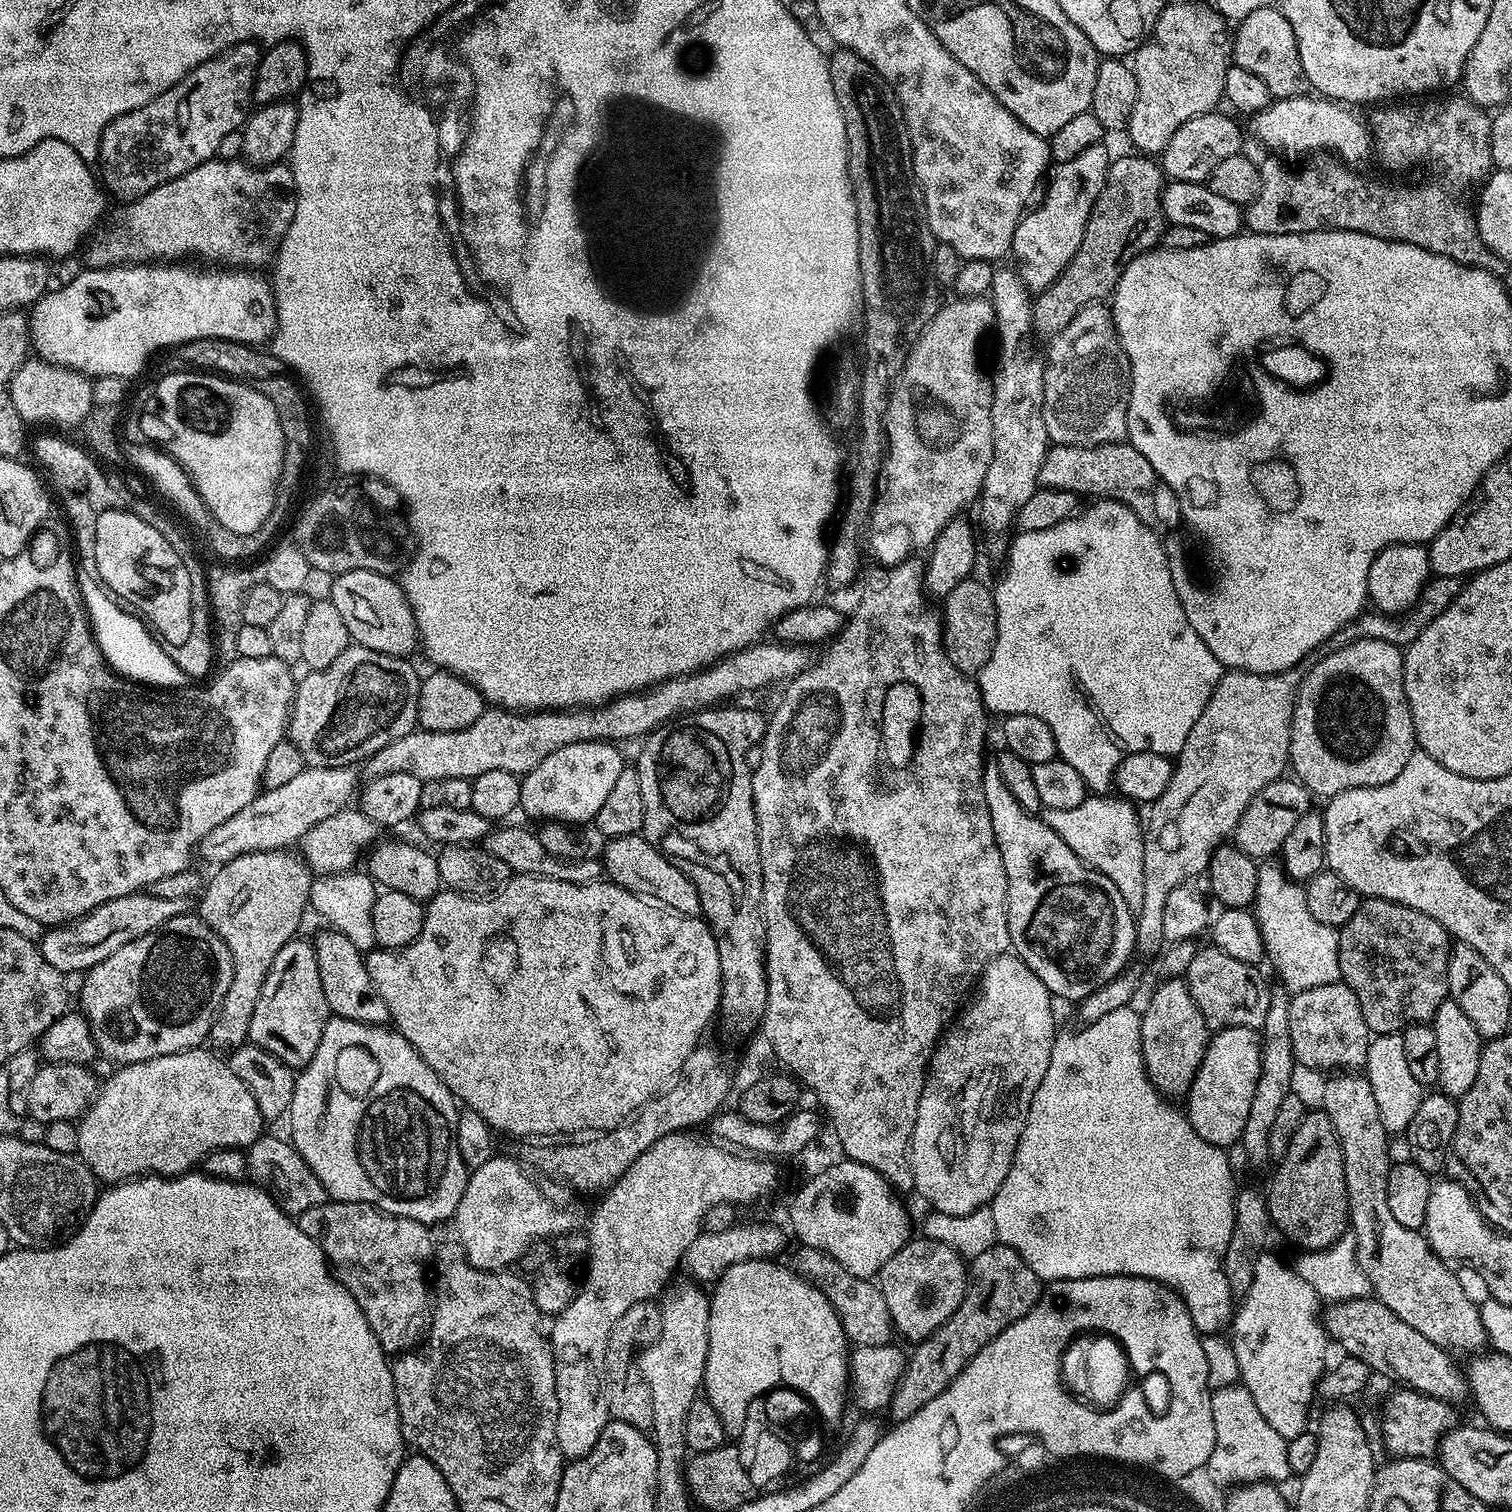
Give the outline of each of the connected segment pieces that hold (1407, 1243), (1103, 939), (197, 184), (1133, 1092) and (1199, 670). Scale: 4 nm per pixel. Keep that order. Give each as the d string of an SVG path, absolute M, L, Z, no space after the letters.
M1340 1070L1329 1075L1326 1080L1326 1091L1323 1095L1322 1111L1330 1118L1336 1131L1336 1137L1342 1150L1342 1162L1346 1174L1346 1194L1348 1195L1348 1219L1350 1234L1356 1239L1356 1257L1372 1284L1375 1299L1381 1300L1402 1322L1407 1322L1418 1330L1425 1338L1430 1338L1438 1347L1449 1353L1468 1352L1476 1354L1480 1347L1488 1344L1488 1335L1482 1326L1480 1309L1477 1301L1468 1297L1464 1284L1451 1272L1449 1265L1428 1244L1428 1237L1423 1231L1402 1226L1394 1218L1386 1199L1386 1182L1388 1172L1392 1169L1393 1157L1388 1157L1388 1140L1390 1134L1386 1126L1382 1126L1382 1117L1378 1115L1378 1102L1374 1098L1374 1090L1370 1090L1368 1077L1352 1070Z
M994 762L984 765L982 790L986 794L986 806L990 810L990 822L1002 854L1002 866L1006 866L1006 890L1008 891L1008 925L1011 947L1015 955L1038 974L1053 997L1079 1002L1098 986L1116 979L1129 967L1128 959L1136 952L1136 916L1126 906L1126 898L1118 894L1118 886L1098 870L1094 870L1039 815L1030 813L1010 794L1002 774Z
M213 158L211 160L207 160L206 162L202 162L198 166L194 166L194 170L186 170L186 174L182 174L178 178L174 178L170 182L166 182L162 186L154 186L154 190L150 190L146 194L142 194L139 196L138 199L136 200L130 200L124 203L121 203L119 206L120 208L116 208L107 213L101 219L100 223L96 225L94 231L89 235L86 243L83 245L82 248L82 253L84 252L84 260L85 260L85 265L87 265L88 268L110 268L113 266L127 266L130 264L146 264L149 262L180 262L183 261L185 258L192 258L188 256L201 256L202 259L201 261L204 262L219 262L221 265L224 266L235 266L238 268L246 268L249 270L260 270L263 268L260 268L263 266L264 263L271 261L273 257L275 257L276 253L280 251L280 244L284 241L284 235L286 234L286 230L290 230L290 222L294 218L294 210L296 209L296 187L294 186L294 174L292 173L291 167L287 163L281 162L279 164L266 164L263 166L257 166L254 164L249 164L245 162L243 159L237 158L237 160L220 160L221 158Z
M1129 1006L1110 1010L1110 1014L1105 1014L1102 1018L1087 1021L1080 1026L1084 1028L1077 1032L1061 1031L1057 1035L1050 1054L1050 1066L1046 1066L1046 1074L1030 1102L1026 1126L1010 1162L1010 1174L1006 1174L1006 1182L998 1186L998 1194L994 1194L990 1205L994 1214L996 1239L999 1243L1018 1250L1026 1266L1030 1266L1030 1270L1034 1270L1034 1274L1038 1274L1042 1282L1081 1280L1095 1276L1141 1276L1147 1280L1155 1280L1157 1284L1166 1285L1182 1298L1197 1332L1220 1334L1231 1325L1234 1315L1234 1297L1226 1282L1224 1255L1228 1249L1230 1234L1234 1230L1234 1202L1238 1184L1232 1181L1229 1153L1206 1142L1206 1138L1198 1138L1187 1115L1181 1109L1179 1112L1172 1105L1175 1103L1153 1086L1142 1058L1141 1013L1134 1009L1135 1007Z
M1097 499L1093 508L1081 511L1079 514L1072 516L1068 520L1058 522L1054 526L1050 526L1050 530L1034 530L1033 532L1021 532L1013 535L1010 543L1006 548L1006 561L1008 565L1004 568L1004 580L1000 580L994 584L992 597L994 598L994 606L996 607L996 641L994 642L994 650L990 662L986 662L986 666L982 666L982 670L978 673L978 683L980 685L980 696L984 699L984 706L989 713L1003 714L1004 716L1013 716L1014 714L1034 714L1034 718L1042 718L1042 722L1046 722L1046 726L1050 726L1050 730L1054 734L1054 742L1056 743L1056 755L1059 759L1064 760L1070 766L1074 766L1074 770L1078 770L1078 774L1084 779L1084 785L1093 793L1104 794L1113 787L1114 773L1117 766L1122 762L1122 758L1126 758L1130 754L1138 754L1139 752L1153 752L1154 754L1162 754L1169 758L1175 758L1180 755L1182 746L1186 746L1186 738L1190 735L1190 729L1194 726L1194 722L1198 722L1202 710L1206 710L1206 702L1210 702L1210 694L1214 694L1214 686L1218 686L1221 676L1224 675L1226 669L1223 664L1218 662L1218 658L1214 658L1214 654L1210 654L1210 649L1206 646L1206 642L1202 642L1202 638L1198 638L1198 634L1194 628L1190 626L1190 618L1186 618L1186 610L1182 610L1182 602L1178 598L1178 590L1176 589L1177 577L1172 576L1174 573L1173 565L1168 559L1166 544L1156 537L1156 528L1142 523L1138 518L1138 514L1134 514L1134 510L1130 510L1122 502L1117 500Z

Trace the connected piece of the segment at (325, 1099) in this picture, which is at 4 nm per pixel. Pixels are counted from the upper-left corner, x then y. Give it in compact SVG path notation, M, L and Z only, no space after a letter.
M332 1016L329 1019L328 1025L322 1030L322 1042L318 1042L318 1050L314 1050L314 1058L310 1058L306 1067L299 1069L292 1105L288 1107L287 1115L287 1119L292 1120L291 1144L298 1150L298 1154L302 1154L302 1158L306 1158L310 1170L318 1174L318 1182L322 1182L332 1200L373 1204L375 1208L380 1208L384 1212L410 1218L414 1222L422 1222L429 1226L440 1224L443 1220L451 1221L458 1210L458 1202L462 1202L462 1192L466 1190L470 1170L462 1162L462 1154L458 1152L456 1123L459 1117L456 1097L442 1082L442 1078L438 1078L438 1074L420 1057L418 1050L410 1046L410 1042L401 1032L397 1032L392 1026L354 1022L341 1016Z

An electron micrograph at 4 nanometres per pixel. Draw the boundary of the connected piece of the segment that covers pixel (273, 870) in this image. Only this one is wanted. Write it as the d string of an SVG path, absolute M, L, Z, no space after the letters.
M275 848L265 852L247 852L230 862L219 865L215 869L212 881L205 883L202 895L199 897L200 909L198 915L205 920L226 942L226 946L232 955L234 974L230 982L230 990L226 990L226 998L220 1003L220 1009L216 1012L216 1021L212 1023L210 1033L211 1043L216 1043L217 1049L231 1050L239 1048L248 1040L250 1030L250 1018L254 1015L254 1006L258 1002L258 994L262 994L262 982L266 982L266 974L270 970L270 962L274 962L278 950L286 946L297 935L300 923L304 920L304 911L309 911L310 886L314 879L314 873L304 863L303 856L292 850Z

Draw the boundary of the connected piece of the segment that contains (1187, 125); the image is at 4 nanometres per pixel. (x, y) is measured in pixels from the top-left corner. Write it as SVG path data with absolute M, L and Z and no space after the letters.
M1220 110L1203 112L1201 116L1182 122L1182 126L1174 130L1162 153L1162 171L1169 181L1181 180L1203 184L1210 178L1210 174L1214 174L1214 170L1223 160L1241 155L1240 128L1231 120L1233 117L1228 116L1223 116Z

